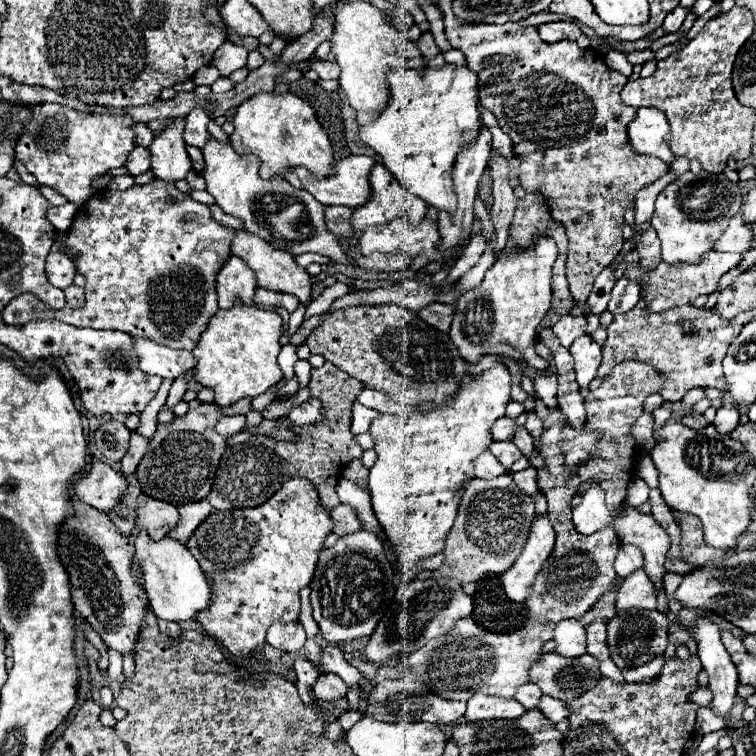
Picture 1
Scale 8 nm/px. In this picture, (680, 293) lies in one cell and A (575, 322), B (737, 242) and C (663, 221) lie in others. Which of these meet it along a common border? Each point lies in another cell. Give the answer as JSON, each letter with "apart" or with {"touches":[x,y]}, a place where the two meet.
{"A":"apart","B":{"touches":[728,252]},"C":{"touches":[687,262]}}

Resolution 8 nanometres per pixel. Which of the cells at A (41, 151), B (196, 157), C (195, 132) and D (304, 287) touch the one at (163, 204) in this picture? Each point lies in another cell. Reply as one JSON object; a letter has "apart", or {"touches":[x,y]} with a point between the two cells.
{"A":{"touches":[85,201]},"B":"apart","C":"apart","D":{"touches":[231,241]}}

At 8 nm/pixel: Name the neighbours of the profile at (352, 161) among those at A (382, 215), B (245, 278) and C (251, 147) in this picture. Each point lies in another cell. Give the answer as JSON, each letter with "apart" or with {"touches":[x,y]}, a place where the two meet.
{"A":{"touches":[369,185]},"B":"apart","C":{"touches":[314,173]}}

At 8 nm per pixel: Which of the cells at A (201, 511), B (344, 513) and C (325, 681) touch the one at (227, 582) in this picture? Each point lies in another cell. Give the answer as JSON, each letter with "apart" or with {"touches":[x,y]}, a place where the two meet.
{"A":{"touches":[198,525]},"B":{"touches":[332,521]},"C":"apart"}

